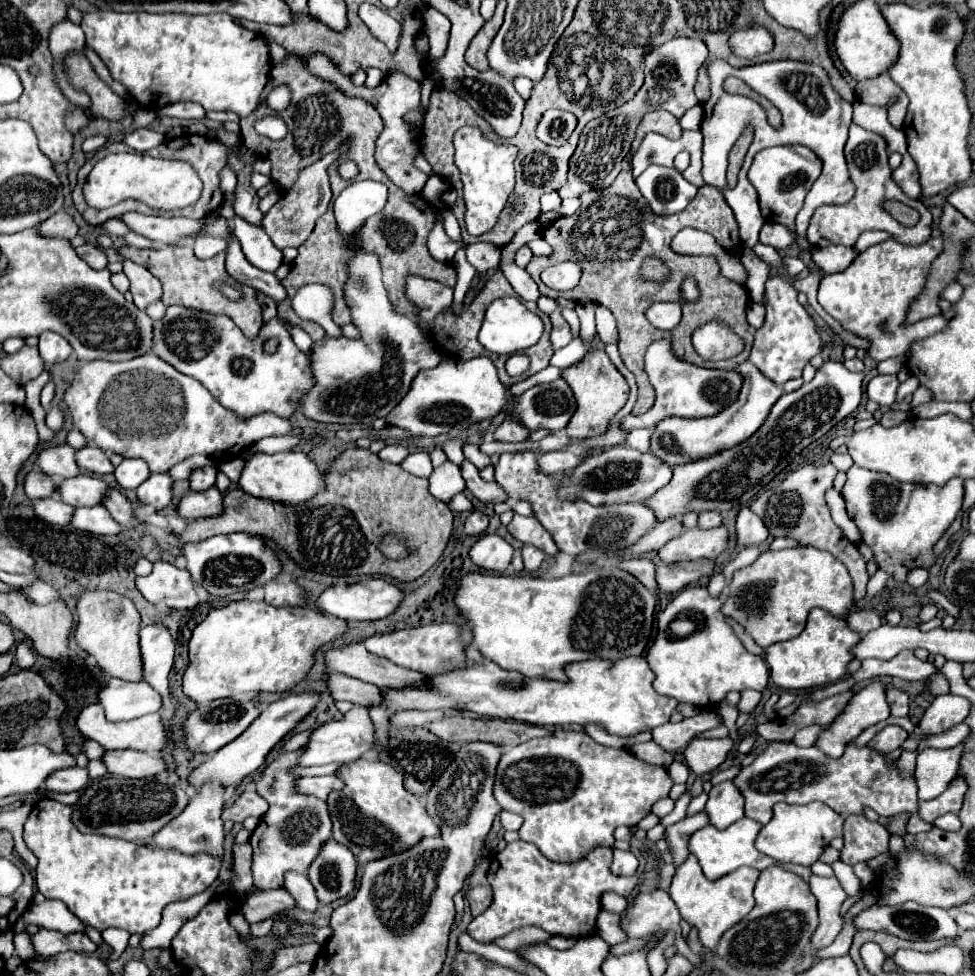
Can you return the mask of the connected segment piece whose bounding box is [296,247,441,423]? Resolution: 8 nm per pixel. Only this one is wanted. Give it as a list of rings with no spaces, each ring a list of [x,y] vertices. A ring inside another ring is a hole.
[[[352,247],[352,257],[348,259],[348,281],[344,285],[344,301],[350,309],[352,323],[360,331],[358,339],[348,337],[324,337],[322,341],[312,345],[312,351],[308,355],[310,359],[310,371],[314,377],[312,389],[302,393],[296,399],[296,407],[314,421],[322,423],[352,423],[354,417],[386,417],[396,403],[408,393],[412,379],[420,369],[436,367],[440,361],[440,352],[430,339],[422,335],[416,321],[398,313],[392,305],[388,291],[382,283],[382,269],[380,269],[380,257],[376,253],[370,253],[360,247]]]

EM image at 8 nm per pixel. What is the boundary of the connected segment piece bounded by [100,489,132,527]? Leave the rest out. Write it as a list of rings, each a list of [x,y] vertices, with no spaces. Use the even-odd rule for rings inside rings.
[[[110,489],[100,505],[110,511],[114,521],[118,521],[118,523],[122,523],[126,527],[132,525],[132,507],[130,507],[130,501],[120,491]]]

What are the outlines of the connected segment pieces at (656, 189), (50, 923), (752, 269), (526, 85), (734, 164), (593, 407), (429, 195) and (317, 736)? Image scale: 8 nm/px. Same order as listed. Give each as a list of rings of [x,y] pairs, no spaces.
[[[650,165],[636,183],[656,215],[682,211],[698,191],[698,187],[688,183],[680,171],[662,165]]]
[[[44,899],[42,903],[30,905],[26,913],[16,921],[14,933],[22,933],[28,923],[48,927],[48,929],[58,929],[62,933],[74,933],[74,931],[84,931],[84,925],[76,915],[68,911],[68,907],[58,901],[58,899]]]
[[[746,248],[741,262],[748,272],[746,287],[753,303],[764,304],[765,282],[768,279],[771,267],[762,261],[751,248]]]
[[[516,77],[516,81],[514,81],[514,89],[518,91],[518,95],[526,101],[526,97],[530,95],[530,91],[532,91],[532,87],[534,87],[534,83],[530,81],[530,79],[520,79],[520,77]]]
[[[748,129],[748,133],[742,133],[742,137],[736,141],[736,145],[732,147],[728,155],[728,167],[726,172],[728,187],[734,188],[730,185],[730,181],[734,179],[734,183],[736,183],[736,173],[738,173],[740,167],[742,167],[742,159],[744,159],[744,155],[746,155],[746,151],[748,151],[748,145],[752,143],[752,135],[754,135],[754,129]]]
[[[590,347],[584,359],[562,369],[562,379],[572,387],[578,403],[576,413],[572,415],[572,419],[564,429],[570,439],[582,439],[582,437],[604,433],[608,427],[608,421],[622,409],[622,405],[628,399],[628,383],[620,375],[620,371],[614,367],[614,363],[608,359],[604,349]]]
[[[432,175],[432,177],[426,181],[424,189],[422,189],[422,197],[424,197],[430,205],[436,205],[436,201],[440,199],[440,195],[442,195],[446,189],[448,189],[448,183],[446,183],[440,175]]]
[[[354,705],[342,721],[330,721],[320,727],[316,727],[308,739],[308,745],[298,757],[300,767],[312,767],[312,765],[328,765],[328,763],[348,763],[364,753],[368,753],[374,747],[374,725],[368,717],[368,709],[362,705]]]

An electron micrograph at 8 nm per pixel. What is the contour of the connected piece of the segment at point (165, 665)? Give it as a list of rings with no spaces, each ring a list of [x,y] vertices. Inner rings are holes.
[[[148,625],[140,629],[140,653],[144,681],[152,685],[168,705],[168,675],[174,663],[174,641],[166,627]]]

